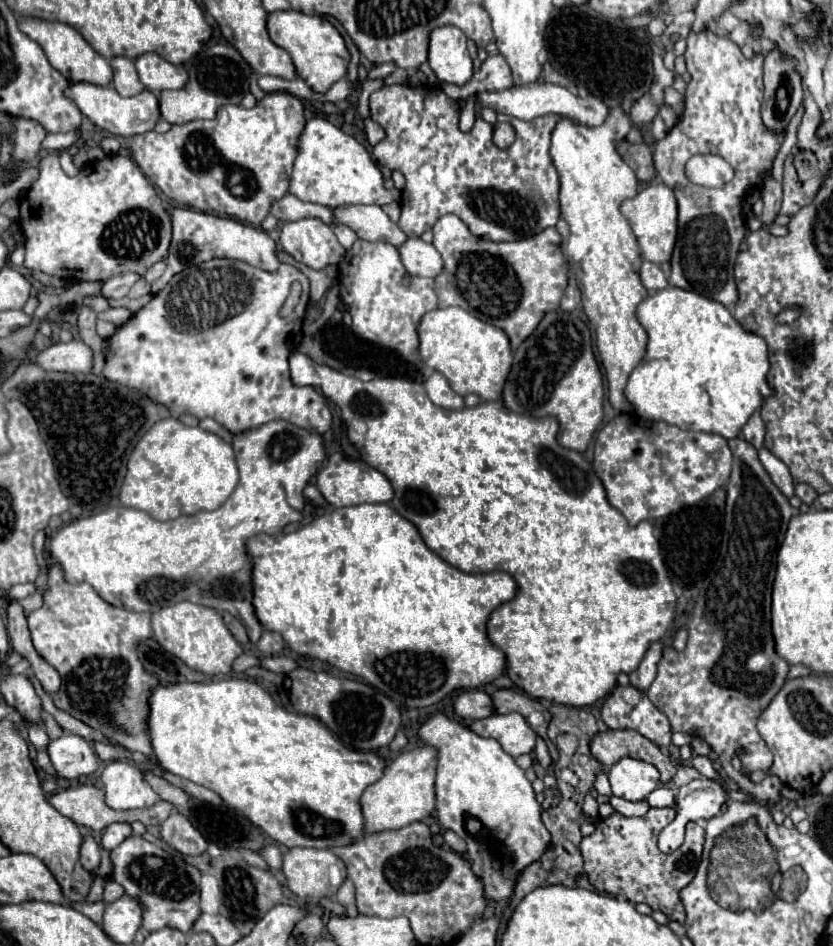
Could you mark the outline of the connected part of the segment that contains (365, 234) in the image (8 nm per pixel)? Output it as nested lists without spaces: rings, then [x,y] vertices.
[[[345,204],[333,208],[333,224],[345,224],[351,228],[361,240],[369,242],[389,242],[393,246],[401,246],[407,236],[399,230],[397,224],[389,220],[389,216],[377,204]]]

